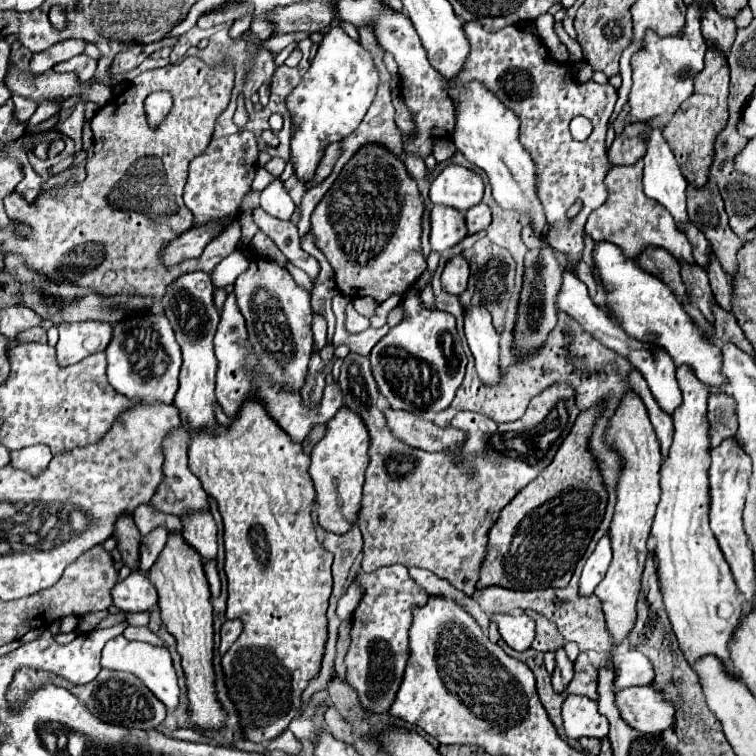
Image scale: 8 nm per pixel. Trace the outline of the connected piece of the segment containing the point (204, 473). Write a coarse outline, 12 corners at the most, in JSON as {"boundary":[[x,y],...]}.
{"boundary":[[248,400],[188,466],[224,520],[224,684],[250,742],[298,716],[332,554],[310,456]]}

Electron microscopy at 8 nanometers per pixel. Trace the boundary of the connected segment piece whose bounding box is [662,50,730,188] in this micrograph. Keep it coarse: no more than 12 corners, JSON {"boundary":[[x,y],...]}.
{"boundary":[[708,50],[692,98],[662,130],[694,188],[728,122],[726,58]]}

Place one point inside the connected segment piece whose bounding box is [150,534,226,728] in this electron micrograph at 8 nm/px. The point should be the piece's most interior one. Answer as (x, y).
(183, 596)

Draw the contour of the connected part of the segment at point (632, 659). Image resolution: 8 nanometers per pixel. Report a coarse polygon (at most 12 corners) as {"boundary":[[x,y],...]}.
{"boundary":[[638,650],[612,654],[618,690],[650,686],[654,668]]}

